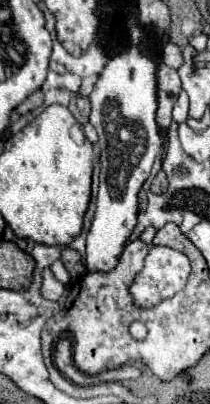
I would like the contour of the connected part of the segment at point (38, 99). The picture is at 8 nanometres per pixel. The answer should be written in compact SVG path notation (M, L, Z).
M36 91L36 93L32 93L16 111L20 113L20 115L24 115L24 113L28 113L28 111L32 111L32 109L36 109L36 107L40 107L42 105L42 101L44 101L44 95L42 95L42 91Z

